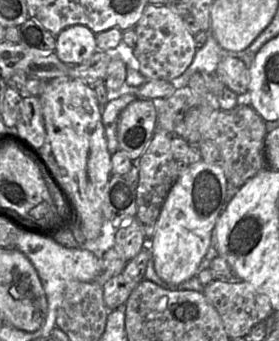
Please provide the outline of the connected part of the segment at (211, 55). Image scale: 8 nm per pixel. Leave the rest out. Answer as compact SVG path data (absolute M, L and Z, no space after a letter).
M212 32L208 33L204 46L196 51L190 66L181 76L171 81L175 90L187 87L190 77L196 72L214 74L220 60L229 54L219 46Z

